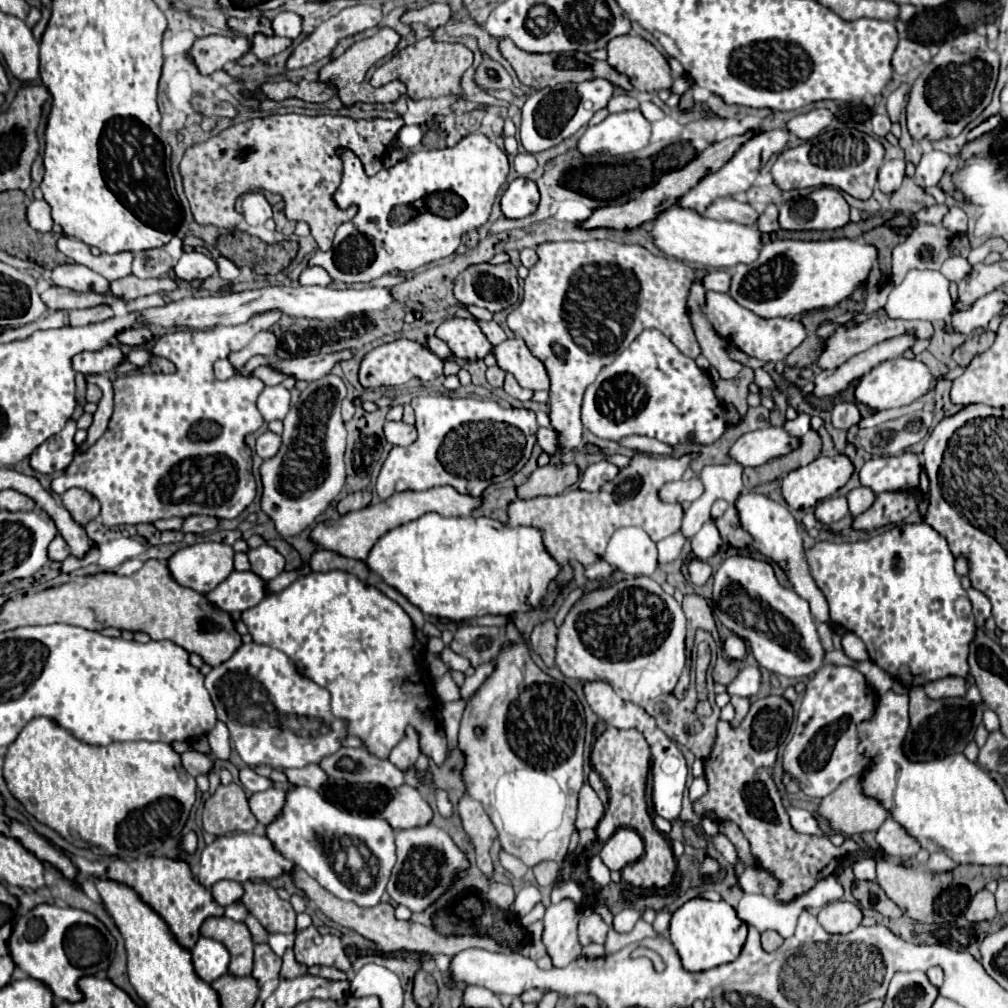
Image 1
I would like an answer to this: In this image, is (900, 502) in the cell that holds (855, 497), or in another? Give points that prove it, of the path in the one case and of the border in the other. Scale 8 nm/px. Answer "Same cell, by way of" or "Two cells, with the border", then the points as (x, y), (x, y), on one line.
Two cells, with the border (854, 517), (857, 517), (858, 515), (864, 513), (864, 511), (867, 511), (872, 506), (872, 503), (874, 503), (874, 501), (876, 500), (876, 495)

